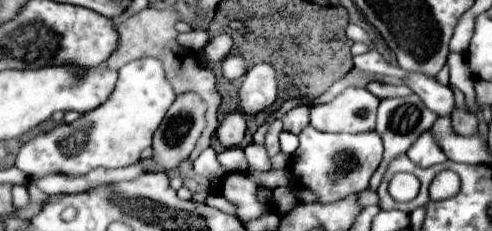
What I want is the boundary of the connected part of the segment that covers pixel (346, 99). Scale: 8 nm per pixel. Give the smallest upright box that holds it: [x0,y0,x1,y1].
[310,87,378,131]

